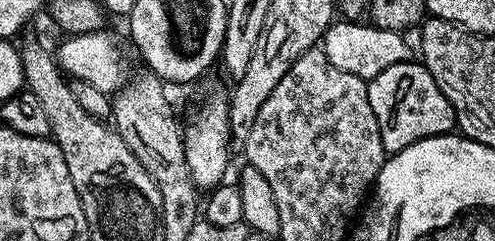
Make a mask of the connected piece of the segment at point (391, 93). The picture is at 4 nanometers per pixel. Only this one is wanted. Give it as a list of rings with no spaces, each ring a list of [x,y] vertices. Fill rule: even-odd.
[[[420,62],[395,64],[373,80],[367,81],[370,110],[378,118],[378,130],[382,134],[382,146],[385,153],[391,154],[414,146],[422,138],[447,136],[457,127],[454,106],[438,90],[438,82],[428,73]]]

